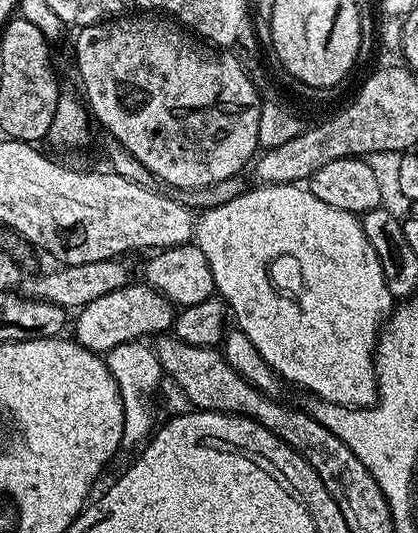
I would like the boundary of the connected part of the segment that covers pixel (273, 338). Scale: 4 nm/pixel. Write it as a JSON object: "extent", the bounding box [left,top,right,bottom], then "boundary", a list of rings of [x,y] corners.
{"extent":[192,184,394,408],"boundary":[[[258,184],[253,188],[247,188],[247,190],[240,196],[236,196],[234,200],[229,200],[226,204],[220,204],[219,207],[212,207],[208,210],[201,211],[197,215],[194,223],[194,236],[192,239],[193,245],[200,248],[200,252],[204,252],[204,257],[208,260],[208,268],[212,268],[212,280],[214,281],[214,289],[217,297],[228,307],[229,313],[236,321],[237,329],[244,332],[244,336],[248,336],[248,340],[252,340],[252,344],[256,344],[256,352],[260,352],[260,356],[264,356],[264,360],[267,364],[274,369],[274,373],[278,375],[279,379],[285,380],[286,378],[290,382],[295,382],[298,386],[303,386],[306,390],[311,390],[318,398],[323,398],[326,402],[331,402],[332,405],[337,406],[334,408],[343,408],[346,406],[353,406],[355,408],[361,408],[363,406],[372,406],[377,401],[378,397],[378,379],[375,376],[374,368],[374,350],[375,344],[378,342],[378,333],[381,330],[384,321],[388,318],[394,308],[394,299],[391,293],[388,292],[387,280],[384,276],[383,266],[380,264],[379,256],[376,255],[372,244],[368,244],[368,236],[364,236],[364,228],[360,221],[359,215],[349,214],[344,212],[340,208],[332,208],[332,204],[324,204],[324,200],[316,200],[316,196],[312,196],[312,192],[305,185],[302,184],[287,184],[285,186],[272,186],[269,184]]]}

